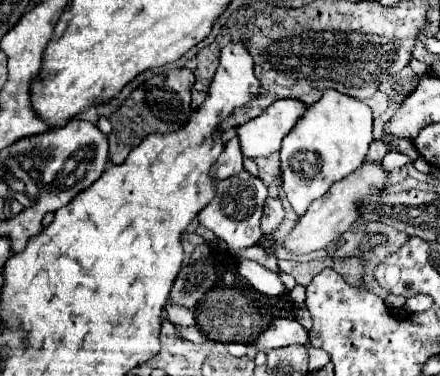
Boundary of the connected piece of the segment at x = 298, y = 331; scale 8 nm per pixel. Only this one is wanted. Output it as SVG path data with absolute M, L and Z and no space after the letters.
M277 318L273 324L253 342L257 350L271 350L291 344L307 344L309 342L309 330L303 328L297 320L291 318Z

